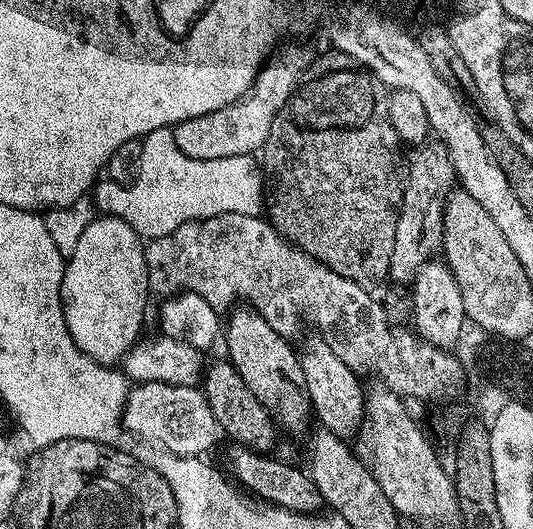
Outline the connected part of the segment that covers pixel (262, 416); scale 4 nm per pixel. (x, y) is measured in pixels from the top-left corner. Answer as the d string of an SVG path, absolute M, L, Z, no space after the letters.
M221 359L213 365L211 362L204 370L202 390L225 438L229 437L237 446L247 446L253 453L268 455L275 450L272 448L276 445L277 426L274 424L273 414L256 398L254 391L250 391L250 387L242 383L231 361Z

